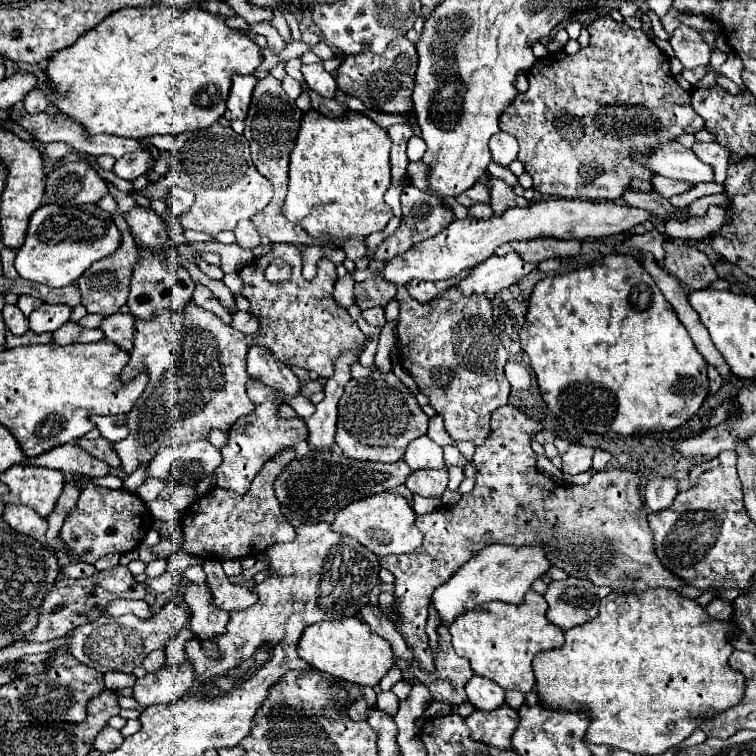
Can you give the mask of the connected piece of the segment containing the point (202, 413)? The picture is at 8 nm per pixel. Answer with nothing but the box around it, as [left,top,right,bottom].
[112,302,254,474]

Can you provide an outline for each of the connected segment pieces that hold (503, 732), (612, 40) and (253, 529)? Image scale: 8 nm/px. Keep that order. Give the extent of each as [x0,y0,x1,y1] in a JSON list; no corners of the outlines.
[[464,704,518,750],[500,16,704,200],[182,450,296,560]]

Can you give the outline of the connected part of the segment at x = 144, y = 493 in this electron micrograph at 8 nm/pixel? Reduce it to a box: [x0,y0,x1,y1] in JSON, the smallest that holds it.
[136,480,164,502]

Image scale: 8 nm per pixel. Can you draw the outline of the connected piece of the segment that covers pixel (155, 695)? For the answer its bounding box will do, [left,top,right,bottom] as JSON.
[132,660,194,710]

